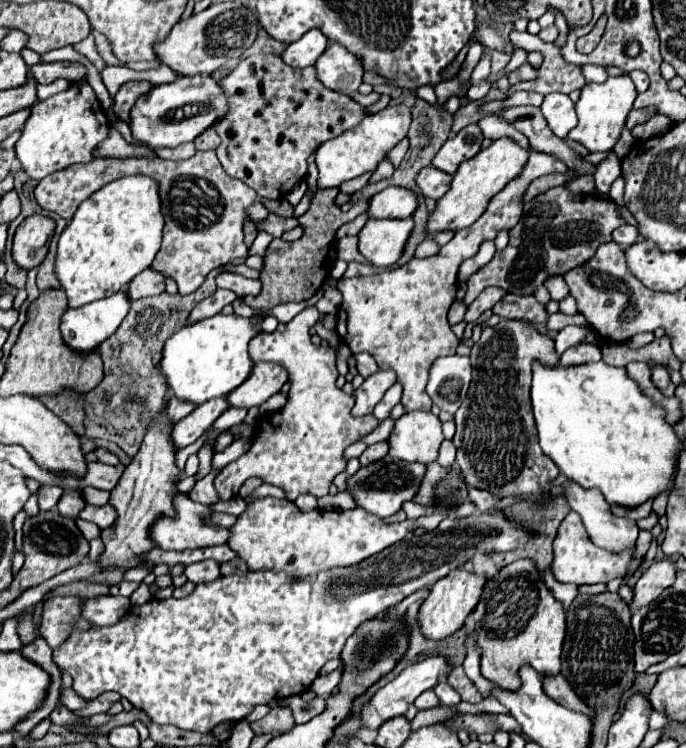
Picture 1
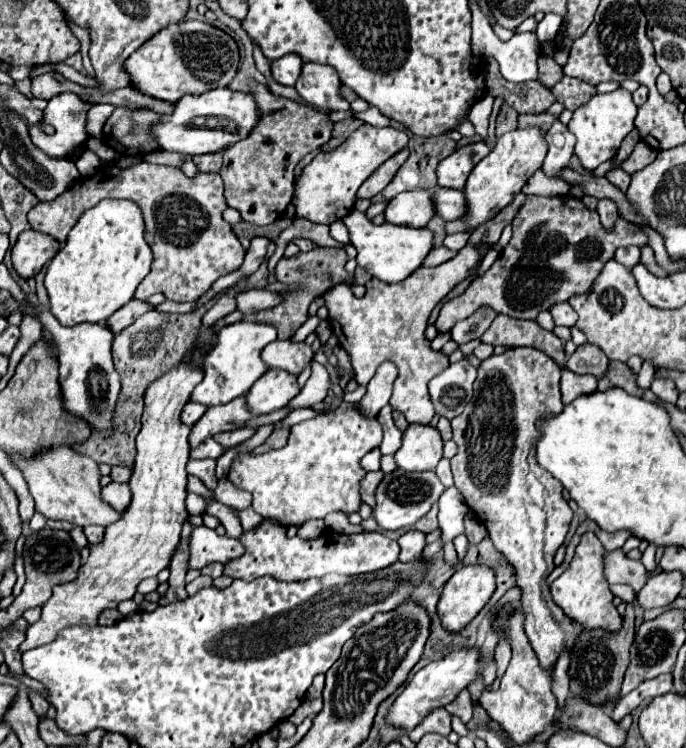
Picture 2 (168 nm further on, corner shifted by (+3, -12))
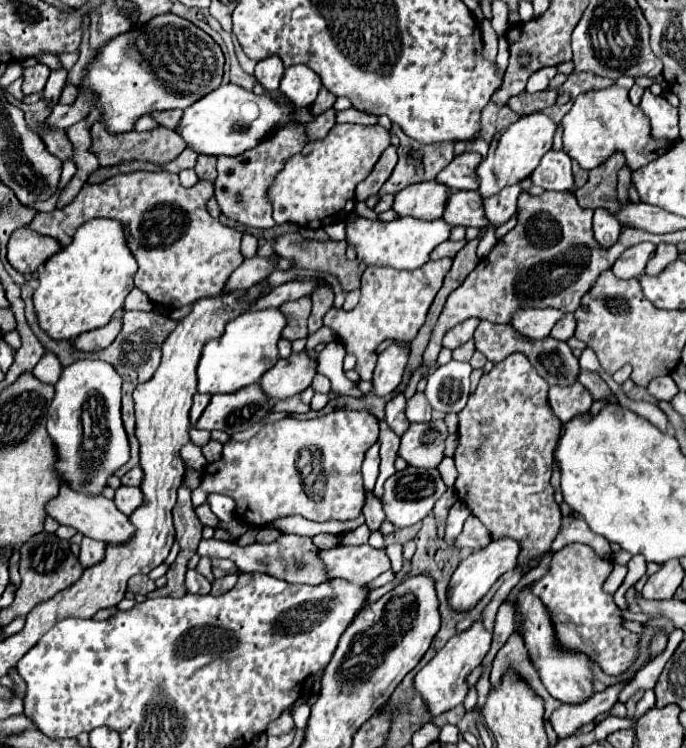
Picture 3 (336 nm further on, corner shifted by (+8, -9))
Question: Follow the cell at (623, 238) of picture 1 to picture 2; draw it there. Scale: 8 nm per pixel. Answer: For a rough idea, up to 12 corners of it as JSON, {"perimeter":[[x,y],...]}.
{"perimeter":[[637,246],[619,248],[615,260],[627,268],[639,262]]}

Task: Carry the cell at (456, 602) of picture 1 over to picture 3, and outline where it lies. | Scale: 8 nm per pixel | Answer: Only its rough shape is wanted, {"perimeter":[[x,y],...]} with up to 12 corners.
{"perimeter":[[510,537],[460,561],[450,579],[450,605],[472,609],[518,563]]}

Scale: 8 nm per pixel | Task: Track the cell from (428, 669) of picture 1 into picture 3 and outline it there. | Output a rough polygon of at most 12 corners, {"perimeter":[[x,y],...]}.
{"perimeter":[[474,621],[416,675],[414,689],[440,715],[460,705],[466,677],[490,649]]}

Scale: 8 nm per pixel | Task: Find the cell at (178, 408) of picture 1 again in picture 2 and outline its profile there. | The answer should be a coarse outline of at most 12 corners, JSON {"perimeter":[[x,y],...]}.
{"perimeter":[[187,402],[181,422],[193,426],[203,414],[203,404]]}

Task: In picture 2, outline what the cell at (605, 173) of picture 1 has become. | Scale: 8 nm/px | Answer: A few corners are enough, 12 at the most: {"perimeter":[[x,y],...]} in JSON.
{"perimeter":[[601,198],[597,212],[601,224],[613,226],[619,218],[617,204],[609,198]]}

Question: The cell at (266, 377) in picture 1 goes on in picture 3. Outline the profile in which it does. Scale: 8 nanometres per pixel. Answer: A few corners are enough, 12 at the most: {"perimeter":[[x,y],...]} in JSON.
{"perimeter":[[316,357],[280,359],[260,385],[270,399],[302,393],[316,375]]}

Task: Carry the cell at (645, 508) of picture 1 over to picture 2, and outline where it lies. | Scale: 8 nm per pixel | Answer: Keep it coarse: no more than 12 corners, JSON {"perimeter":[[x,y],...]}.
{"perimeter":[[627,530],[595,532],[607,550],[621,548],[631,536]]}

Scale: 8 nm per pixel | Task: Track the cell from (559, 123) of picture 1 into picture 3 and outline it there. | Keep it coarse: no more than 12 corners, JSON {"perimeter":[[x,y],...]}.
{"perimeter":[[548,151],[532,183],[546,191],[572,191],[572,161]]}

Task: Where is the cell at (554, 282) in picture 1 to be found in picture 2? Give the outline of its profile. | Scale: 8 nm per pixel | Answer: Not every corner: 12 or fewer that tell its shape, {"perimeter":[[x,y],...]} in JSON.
{"perimeter":[[569,302],[553,304],[549,312],[559,326],[573,326],[577,312]]}

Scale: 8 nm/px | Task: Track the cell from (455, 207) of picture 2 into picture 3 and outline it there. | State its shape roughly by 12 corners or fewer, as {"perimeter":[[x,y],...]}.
{"perimeter":[[454,191],[444,221],[452,227],[490,225],[478,191]]}

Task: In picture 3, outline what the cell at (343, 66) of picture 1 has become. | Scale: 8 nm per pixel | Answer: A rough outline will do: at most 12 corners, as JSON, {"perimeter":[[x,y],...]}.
{"perimeter":[[306,65],[288,67],[280,91],[298,107],[310,107],[320,79]]}

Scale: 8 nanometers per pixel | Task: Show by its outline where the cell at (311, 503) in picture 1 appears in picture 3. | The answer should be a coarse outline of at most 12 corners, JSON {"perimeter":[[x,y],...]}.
{"perimeter":[[264,527],[258,532],[256,541],[267,544],[275,541],[281,532]]}

